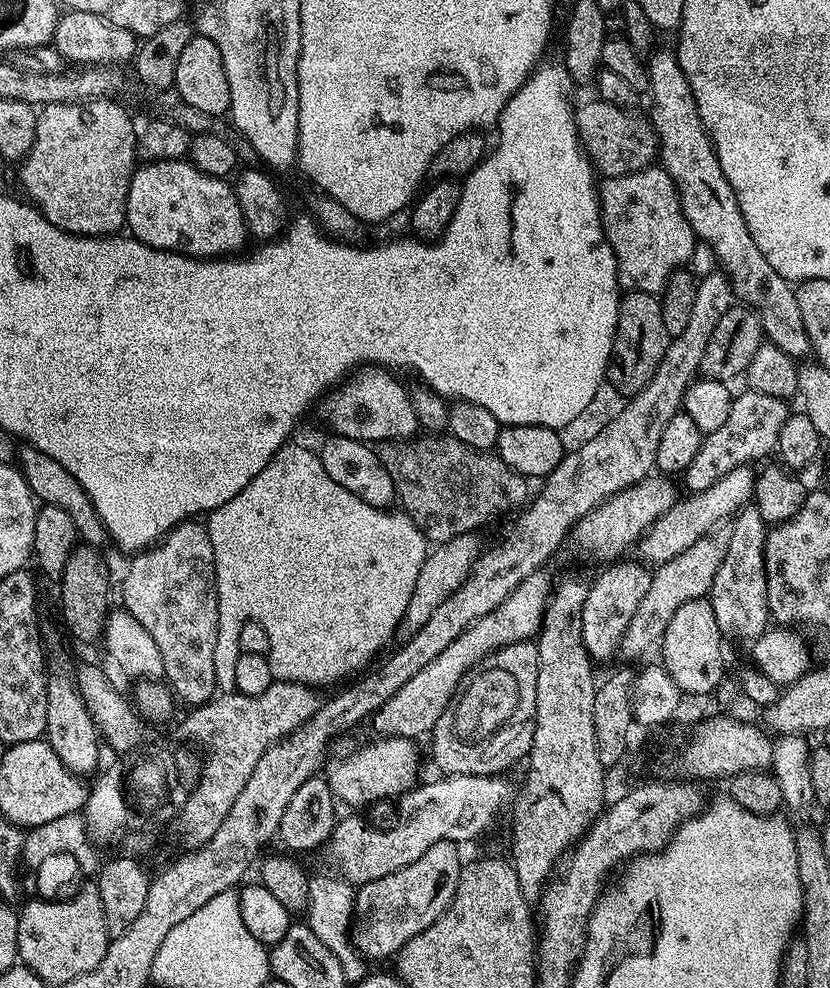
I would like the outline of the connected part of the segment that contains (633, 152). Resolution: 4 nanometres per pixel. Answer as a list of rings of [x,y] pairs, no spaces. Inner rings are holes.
[[[599,98],[588,100],[575,109],[576,132],[580,143],[588,154],[593,168],[601,177],[625,176],[651,168],[660,154],[660,139],[656,127],[647,115],[639,116],[639,111],[619,108]]]

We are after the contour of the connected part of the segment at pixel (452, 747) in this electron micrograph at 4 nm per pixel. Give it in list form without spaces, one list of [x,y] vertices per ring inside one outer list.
[[[523,640],[517,644],[511,644],[505,648],[499,648],[496,652],[491,652],[481,664],[475,664],[468,671],[460,687],[456,693],[452,695],[452,699],[448,701],[446,710],[438,718],[438,722],[432,728],[430,739],[432,739],[432,760],[441,768],[441,773],[450,776],[498,776],[507,773],[507,768],[511,764],[516,764],[525,759],[532,745],[534,738],[534,730],[536,729],[536,683],[538,682],[538,650],[535,643]]]

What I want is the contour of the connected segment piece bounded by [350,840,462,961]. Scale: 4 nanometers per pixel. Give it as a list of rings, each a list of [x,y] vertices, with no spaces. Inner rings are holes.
[[[453,841],[438,842],[430,846],[418,862],[410,862],[410,866],[386,874],[386,878],[371,880],[355,889],[350,935],[352,945],[361,956],[369,961],[395,957],[410,938],[422,934],[422,930],[429,928],[447,910],[456,893],[462,867],[456,848],[459,847]]]

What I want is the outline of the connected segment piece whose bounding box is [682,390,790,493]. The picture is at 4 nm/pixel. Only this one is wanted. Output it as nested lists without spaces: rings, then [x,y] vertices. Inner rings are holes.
[[[744,390],[737,395],[730,406],[730,415],[726,422],[718,426],[718,430],[707,433],[700,443],[698,454],[694,454],[694,462],[682,473],[682,480],[689,493],[704,492],[714,482],[718,482],[730,470],[755,465],[755,460],[777,451],[776,439],[782,430],[782,422],[790,414],[789,405],[770,394]]]

